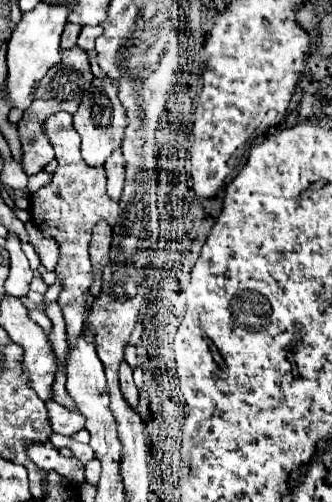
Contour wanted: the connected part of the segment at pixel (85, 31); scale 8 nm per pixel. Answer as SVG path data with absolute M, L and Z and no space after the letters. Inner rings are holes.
M83 27L81 33L79 33L79 39L77 39L77 45L81 49L85 49L87 53L93 53L95 49L95 39L103 33L101 27Z

